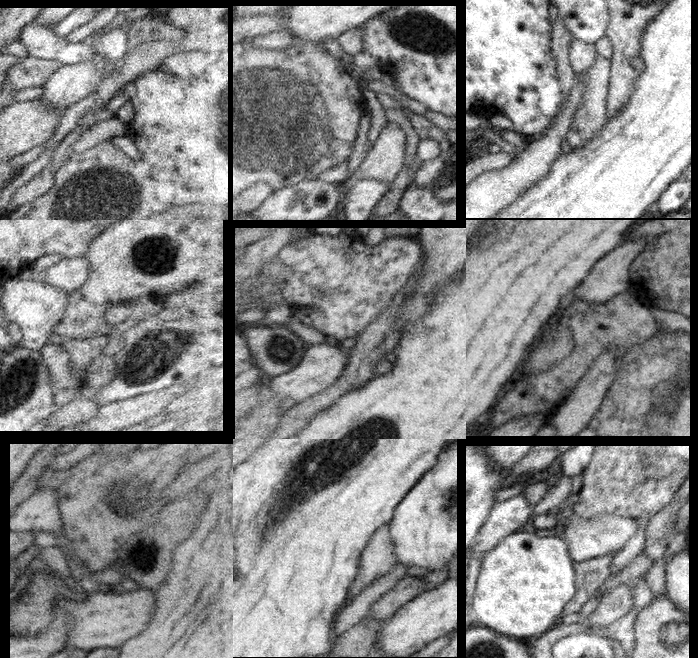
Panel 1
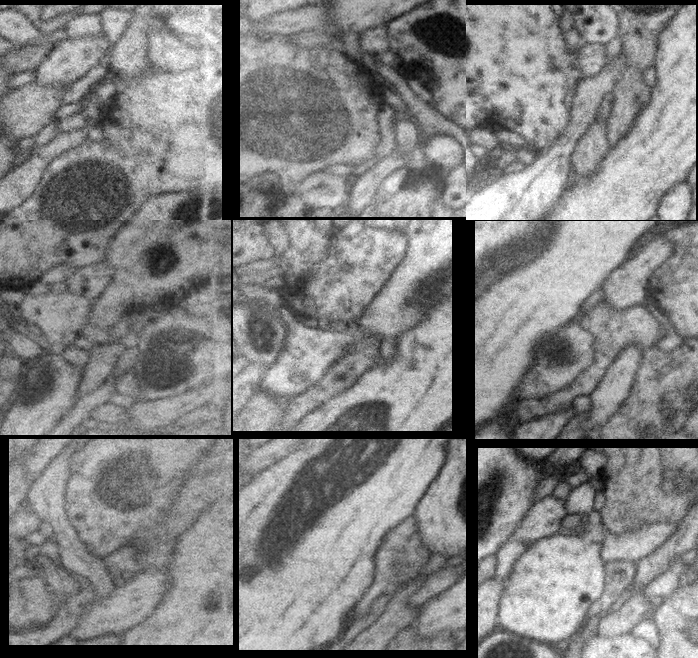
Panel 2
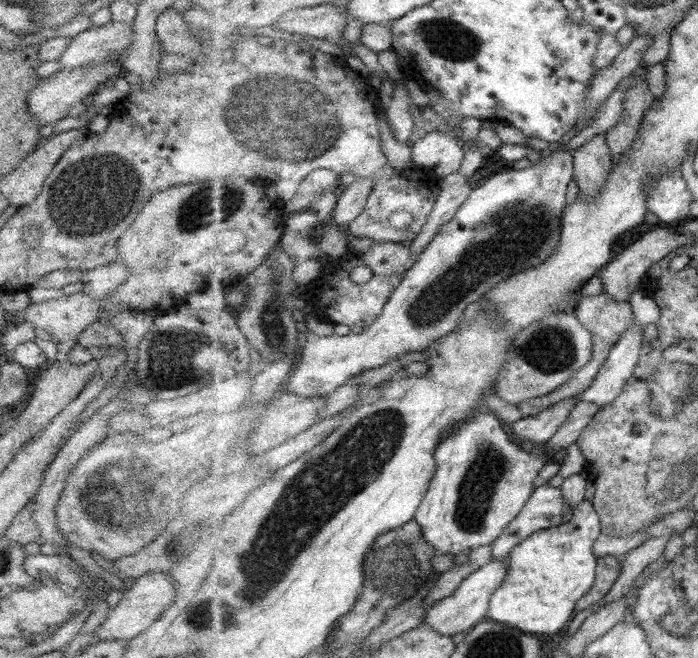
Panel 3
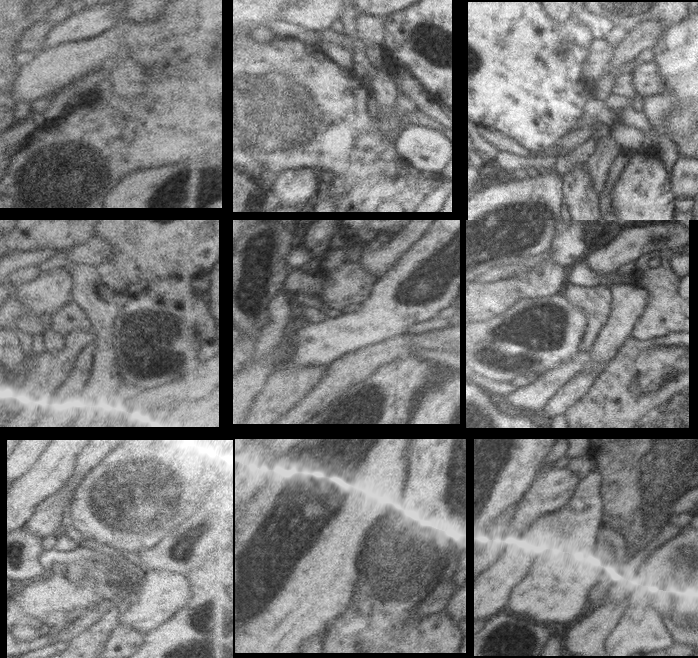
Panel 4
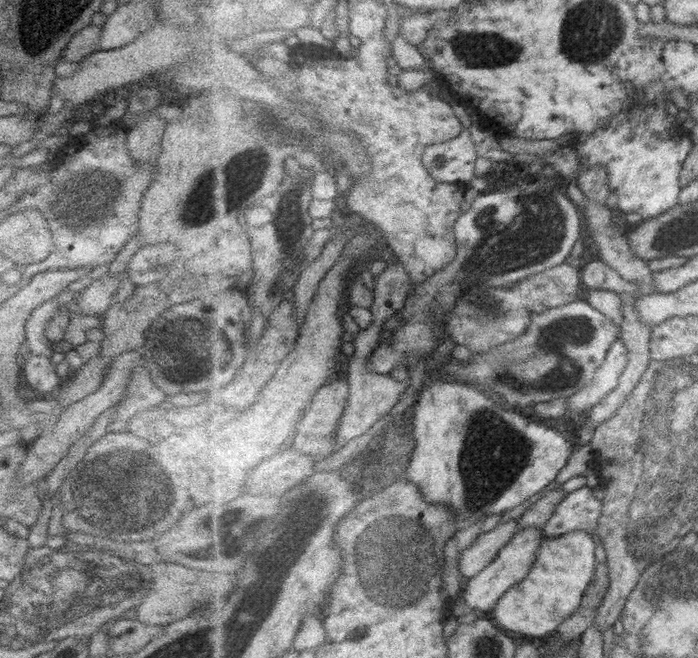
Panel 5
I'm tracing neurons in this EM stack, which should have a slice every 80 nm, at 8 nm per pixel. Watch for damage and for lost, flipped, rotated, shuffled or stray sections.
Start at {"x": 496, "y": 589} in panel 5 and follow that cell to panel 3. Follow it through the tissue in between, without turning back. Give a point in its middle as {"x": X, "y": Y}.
{"x": 462, "y": 613}

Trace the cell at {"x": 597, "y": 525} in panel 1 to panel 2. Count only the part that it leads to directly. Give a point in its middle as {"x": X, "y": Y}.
{"x": 637, "y": 545}

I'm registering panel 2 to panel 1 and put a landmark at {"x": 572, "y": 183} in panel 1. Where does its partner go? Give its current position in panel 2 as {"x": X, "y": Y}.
{"x": 577, "y": 196}

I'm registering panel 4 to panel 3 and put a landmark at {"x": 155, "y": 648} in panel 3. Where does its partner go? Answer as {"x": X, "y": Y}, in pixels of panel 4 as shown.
{"x": 161, "y": 647}

